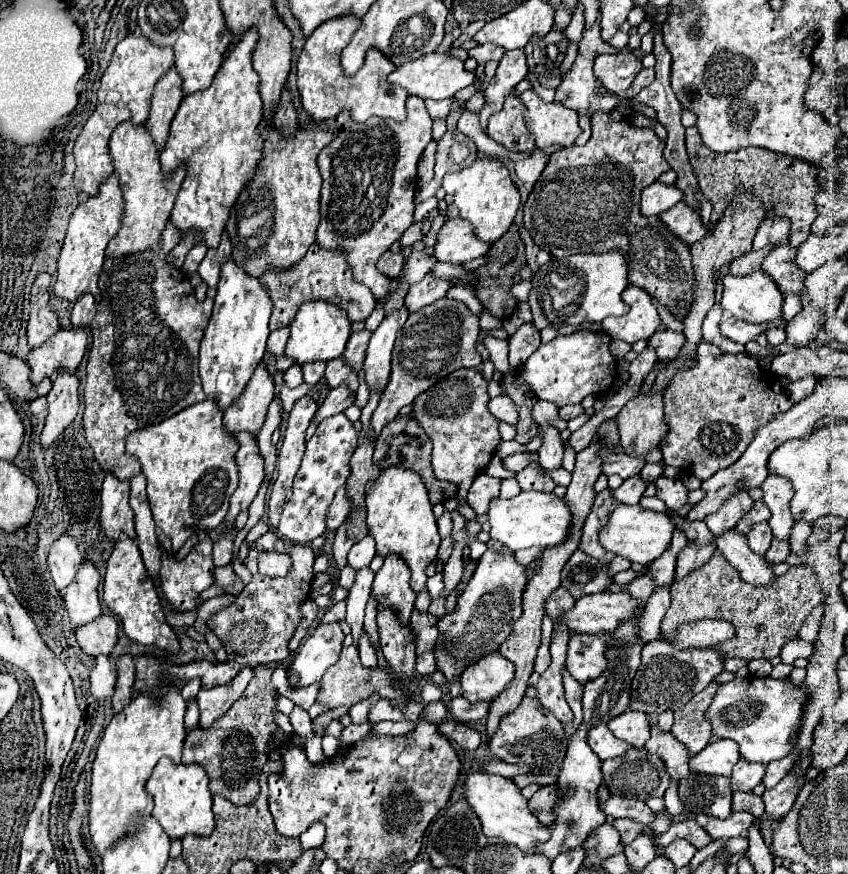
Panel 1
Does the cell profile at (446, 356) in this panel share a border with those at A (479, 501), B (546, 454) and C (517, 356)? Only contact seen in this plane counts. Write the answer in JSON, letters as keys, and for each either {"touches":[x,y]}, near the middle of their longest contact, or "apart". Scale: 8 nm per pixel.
{"A":"apart","B":"apart","C":"apart"}

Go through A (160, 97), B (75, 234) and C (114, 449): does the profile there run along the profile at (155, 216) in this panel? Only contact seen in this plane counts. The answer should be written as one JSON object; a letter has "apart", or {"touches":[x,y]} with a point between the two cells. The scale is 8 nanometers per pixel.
{"A":{"touches":[152,137]},"B":{"touches":[121,212]},"C":{"touches":[144,249]}}

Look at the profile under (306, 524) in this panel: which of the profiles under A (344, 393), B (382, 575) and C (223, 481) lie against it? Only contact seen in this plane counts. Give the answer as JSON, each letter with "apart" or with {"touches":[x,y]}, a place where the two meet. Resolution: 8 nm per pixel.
{"A":{"touches":[330,416]},"B":"apart","C":"apart"}

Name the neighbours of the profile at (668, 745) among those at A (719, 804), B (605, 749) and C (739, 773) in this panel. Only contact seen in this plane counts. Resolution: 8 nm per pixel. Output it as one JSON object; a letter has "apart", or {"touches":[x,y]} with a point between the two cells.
{"A":{"touches":[684,777]},"B":"apart","C":"apart"}

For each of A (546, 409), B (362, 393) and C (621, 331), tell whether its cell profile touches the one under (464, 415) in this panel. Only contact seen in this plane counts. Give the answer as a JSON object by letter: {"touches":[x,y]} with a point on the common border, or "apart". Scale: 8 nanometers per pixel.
{"A":"apart","B":"apart","C":"apart"}

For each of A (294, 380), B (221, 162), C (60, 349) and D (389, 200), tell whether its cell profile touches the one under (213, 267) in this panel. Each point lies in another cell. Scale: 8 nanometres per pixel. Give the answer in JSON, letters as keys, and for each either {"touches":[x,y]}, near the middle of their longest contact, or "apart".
{"A":"apart","B":{"touches":[218,241]},"C":"apart","D":"apart"}

